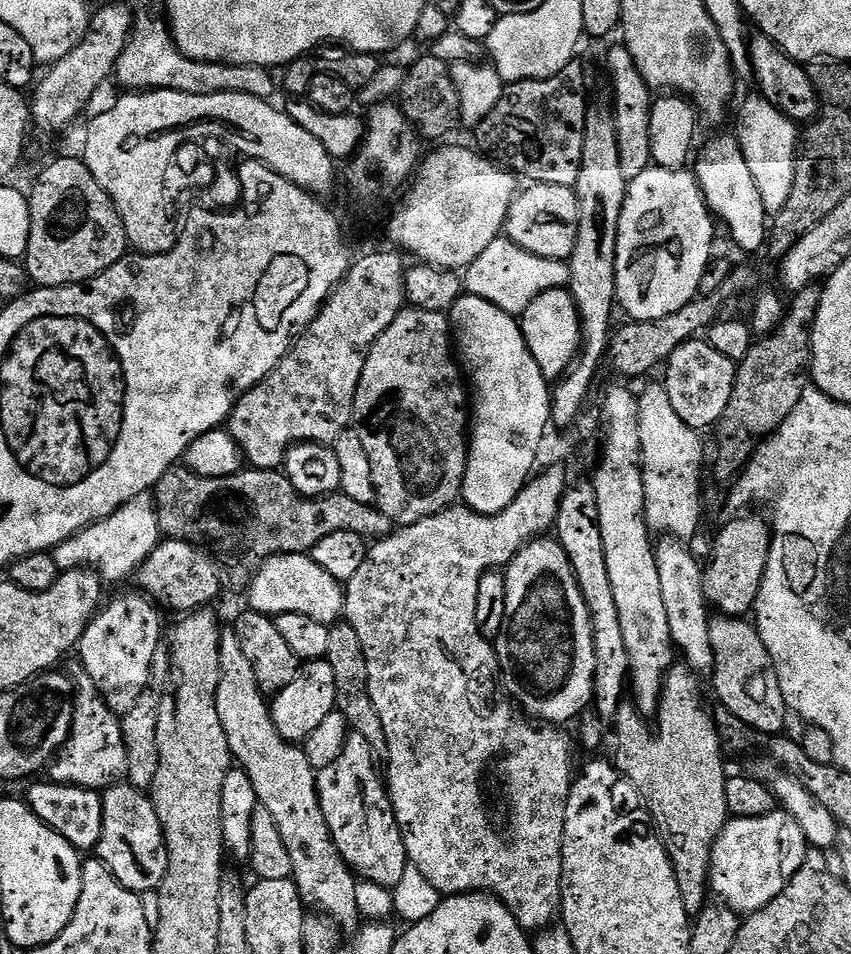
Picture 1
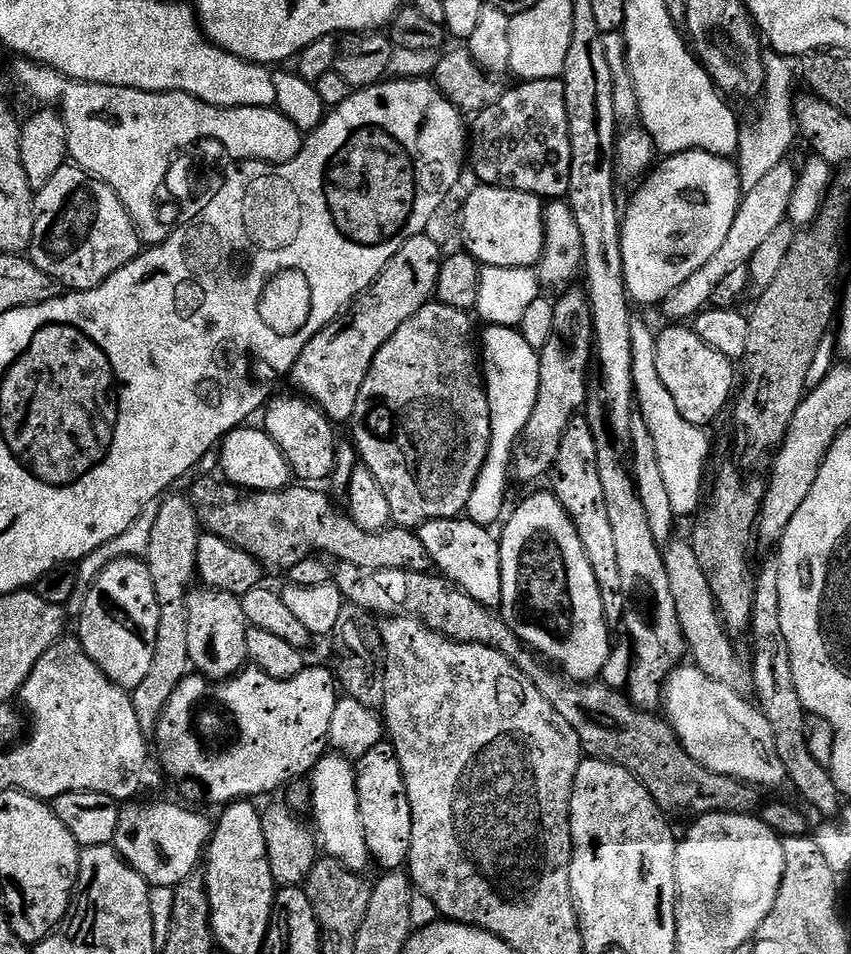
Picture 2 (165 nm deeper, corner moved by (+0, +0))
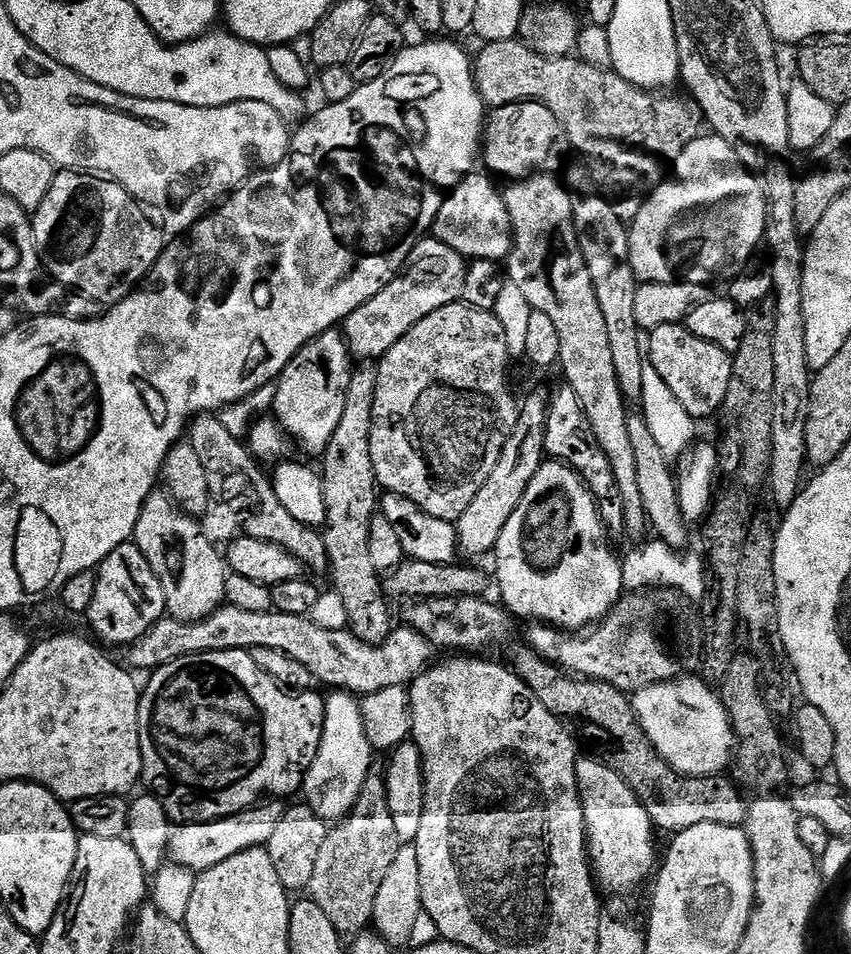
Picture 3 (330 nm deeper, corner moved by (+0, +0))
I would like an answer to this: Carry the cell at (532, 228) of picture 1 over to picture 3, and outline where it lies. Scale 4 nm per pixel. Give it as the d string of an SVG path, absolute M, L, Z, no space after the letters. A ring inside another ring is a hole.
M469 174L453 188L442 202L442 210L438 210L438 218L434 225L435 239L467 258L474 260L503 261L512 249L512 223L506 210L506 202L501 189L491 184L487 175Z

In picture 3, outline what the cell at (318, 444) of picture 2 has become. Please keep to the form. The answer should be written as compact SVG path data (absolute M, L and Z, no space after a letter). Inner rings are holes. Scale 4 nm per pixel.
M335 328L324 331L303 347L275 381L276 397L272 400L275 419L295 443L296 440L300 443L302 451L316 458L323 457L344 413L346 390L350 390L353 371L354 360L348 343L343 333Z

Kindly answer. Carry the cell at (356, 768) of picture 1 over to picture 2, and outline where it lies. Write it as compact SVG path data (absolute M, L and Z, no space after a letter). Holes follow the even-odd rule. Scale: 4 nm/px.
M381 742L378 746L374 746L374 750L366 750L363 758L355 761L354 767L358 786L358 810L362 814L362 830L366 830L368 855L375 863L377 860L381 864L381 869L403 869L407 865L410 854L412 815L410 814L410 798L406 794L406 782L402 774L402 766L398 762L398 754L391 742Z

